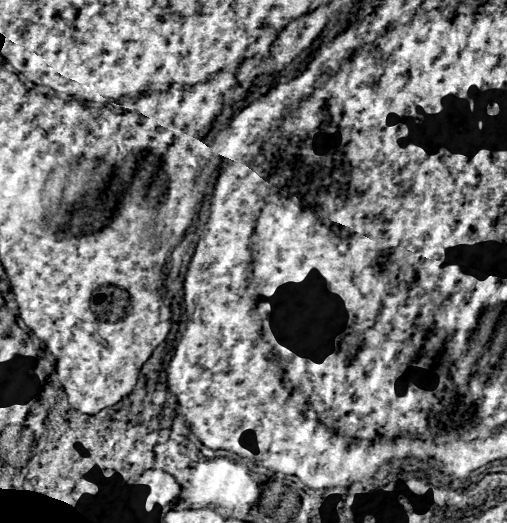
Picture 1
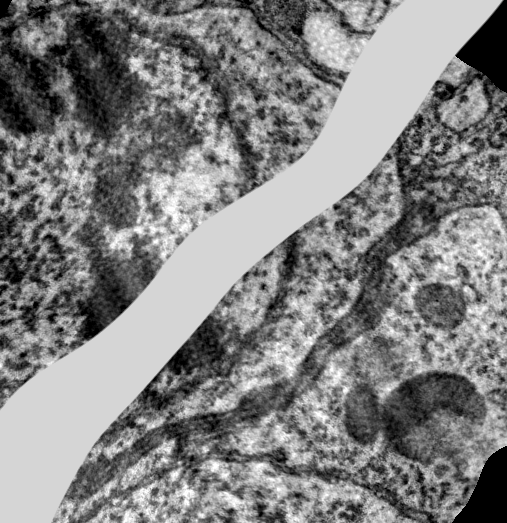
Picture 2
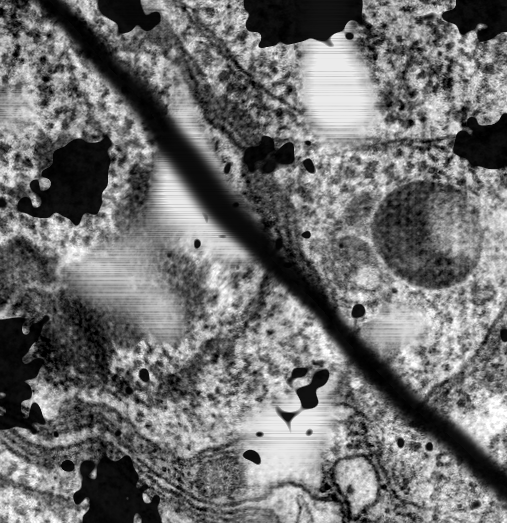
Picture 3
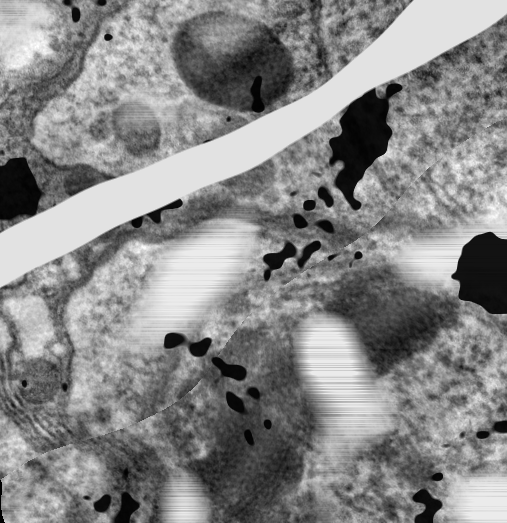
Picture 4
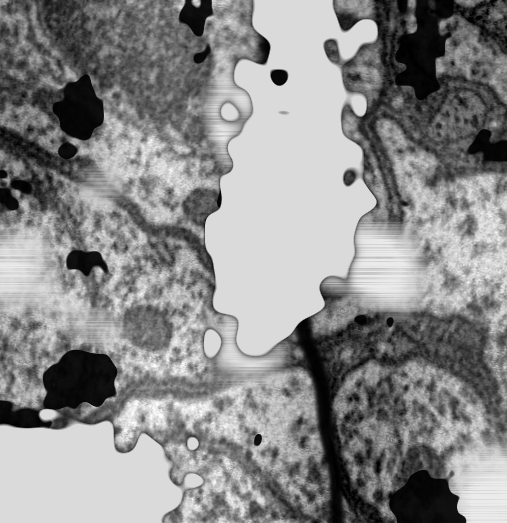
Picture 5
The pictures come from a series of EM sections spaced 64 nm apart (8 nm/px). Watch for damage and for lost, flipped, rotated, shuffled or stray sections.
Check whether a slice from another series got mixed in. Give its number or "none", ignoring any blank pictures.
5

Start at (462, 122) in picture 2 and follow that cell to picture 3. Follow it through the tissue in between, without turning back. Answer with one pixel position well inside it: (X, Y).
(355, 477)

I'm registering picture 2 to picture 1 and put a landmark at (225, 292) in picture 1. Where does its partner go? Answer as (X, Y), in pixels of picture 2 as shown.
(320, 269)

